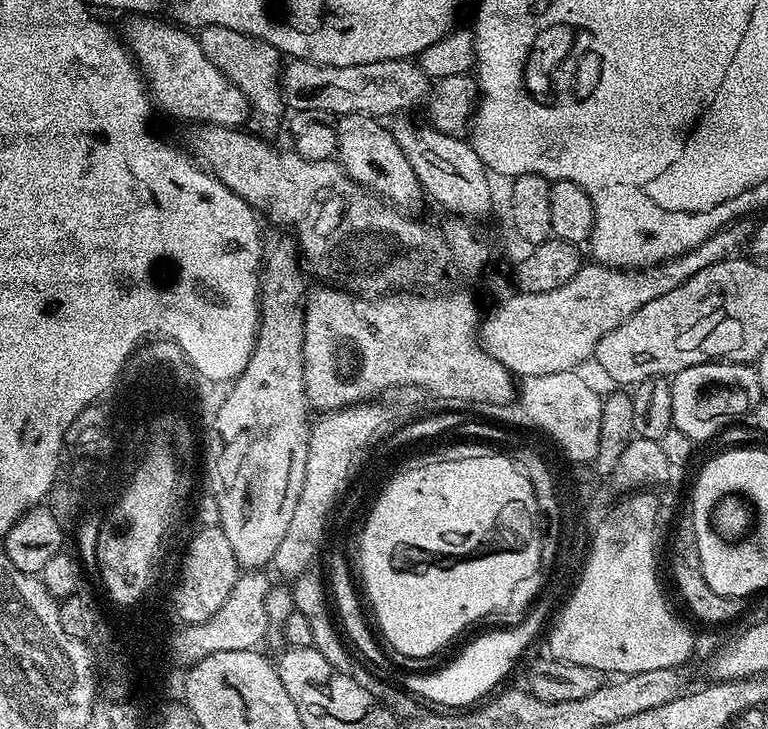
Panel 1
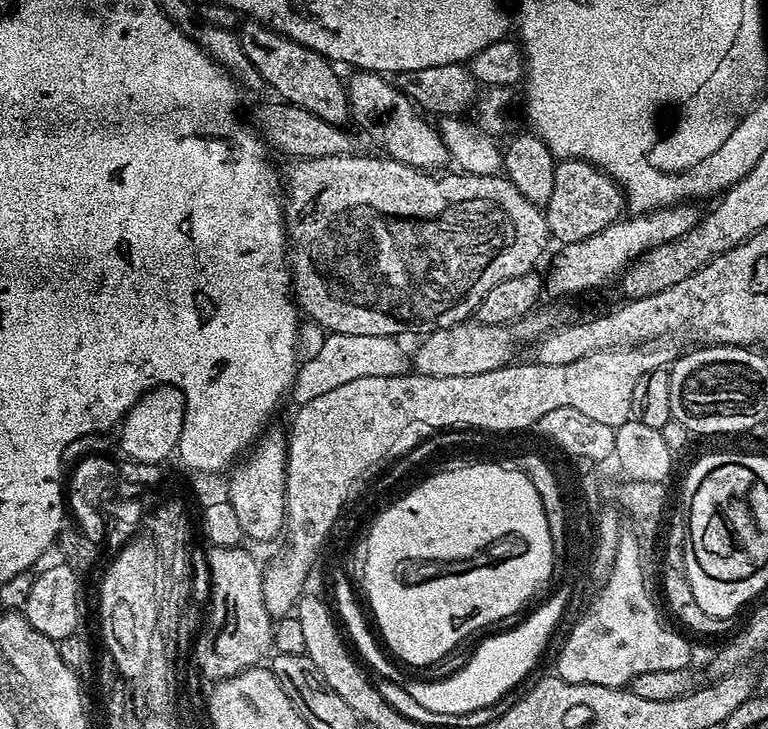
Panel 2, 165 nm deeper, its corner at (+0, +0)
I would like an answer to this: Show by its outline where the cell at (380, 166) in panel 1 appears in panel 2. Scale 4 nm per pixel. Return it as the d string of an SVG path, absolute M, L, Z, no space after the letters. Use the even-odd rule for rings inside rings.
M244 22L238 28L238 35L242 42L242 50L246 58L258 70L261 81L265 85L272 84L279 99L284 102L302 102L318 118L326 118L326 122L347 125L350 120L348 107L348 90L345 81L335 72L333 61L322 54L310 50L304 44L294 42L283 32L276 32L255 22Z

